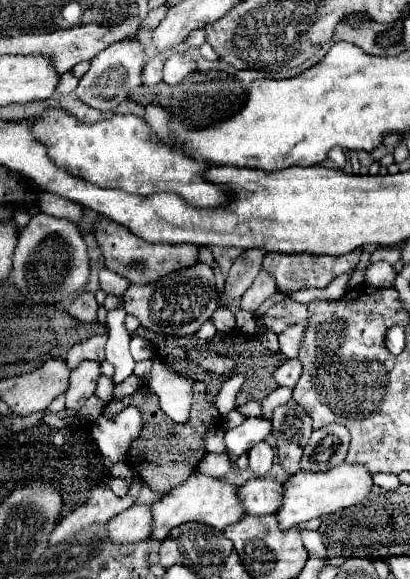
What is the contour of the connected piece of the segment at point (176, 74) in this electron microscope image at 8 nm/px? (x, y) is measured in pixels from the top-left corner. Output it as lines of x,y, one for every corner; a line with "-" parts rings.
169,56
165,60
165,68
163,68
163,82
169,86
179,84
187,74
191,74
195,70
195,62
187,56

